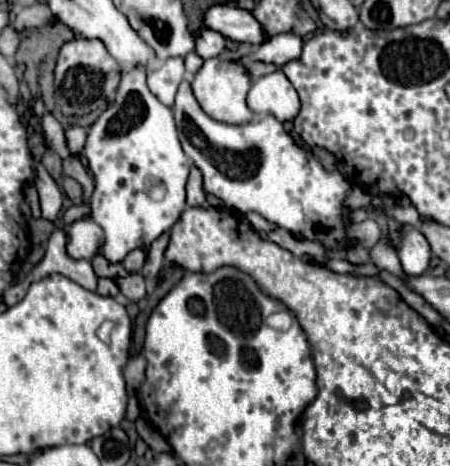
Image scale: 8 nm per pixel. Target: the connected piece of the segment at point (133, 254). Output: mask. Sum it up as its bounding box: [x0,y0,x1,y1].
[122,249,146,273]

